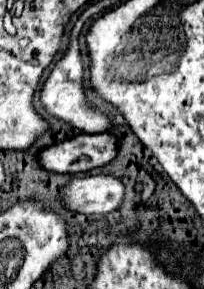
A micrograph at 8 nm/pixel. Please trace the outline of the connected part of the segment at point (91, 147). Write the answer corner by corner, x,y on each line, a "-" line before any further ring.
80,133
72,139
46,147
40,153
40,165
54,173
84,173
104,167
118,155
118,141
112,133

